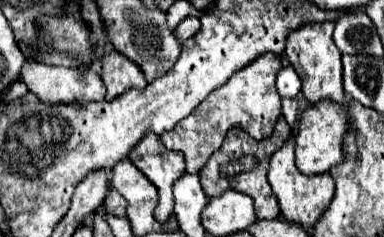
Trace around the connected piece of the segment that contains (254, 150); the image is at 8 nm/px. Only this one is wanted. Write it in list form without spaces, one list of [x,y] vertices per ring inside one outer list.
[[[284,115],[278,117],[272,135],[262,139],[262,141],[252,139],[240,127],[232,127],[228,131],[228,135],[224,137],[222,147],[208,159],[208,163],[200,171],[200,185],[202,185],[204,193],[208,197],[218,197],[226,189],[240,191],[240,193],[254,199],[254,211],[256,211],[258,219],[276,219],[278,213],[280,213],[280,207],[278,207],[278,201],[276,201],[276,197],[272,193],[272,187],[268,183],[266,173],[268,173],[270,157],[274,155],[274,151],[278,151],[284,145],[284,141],[290,137],[290,133],[292,133],[292,129],[288,127]]]

